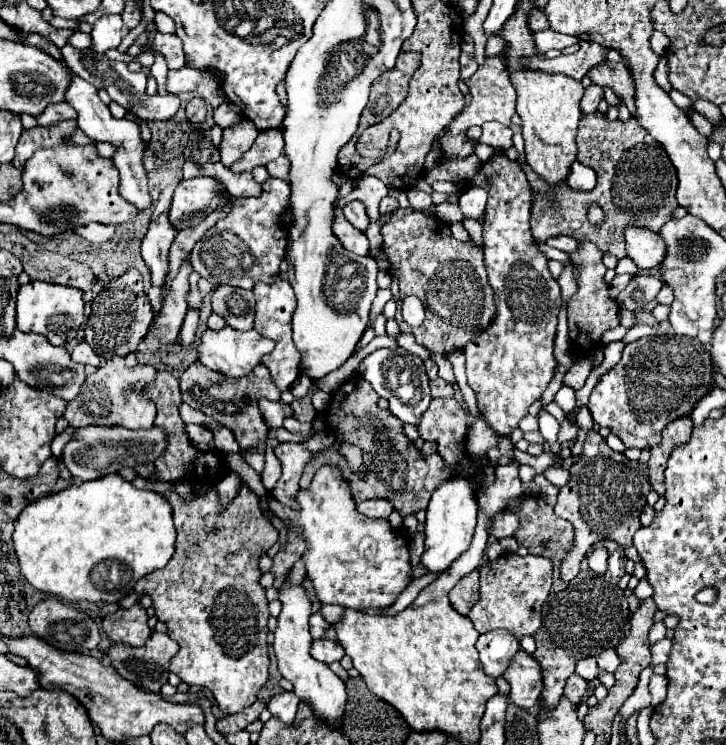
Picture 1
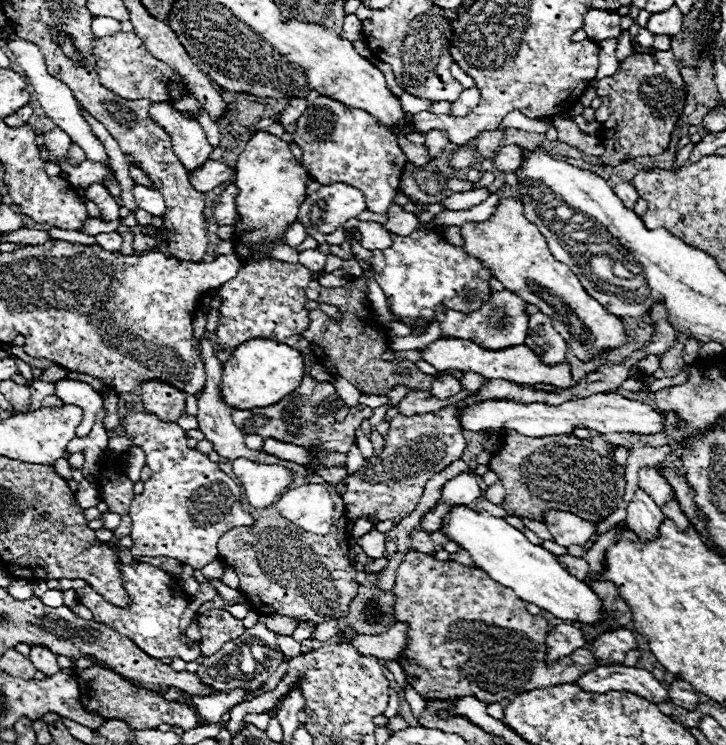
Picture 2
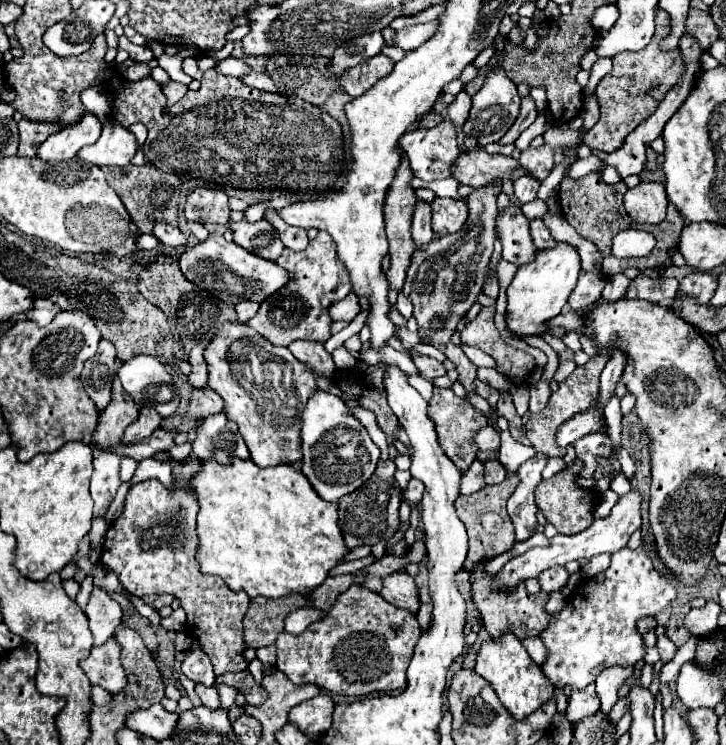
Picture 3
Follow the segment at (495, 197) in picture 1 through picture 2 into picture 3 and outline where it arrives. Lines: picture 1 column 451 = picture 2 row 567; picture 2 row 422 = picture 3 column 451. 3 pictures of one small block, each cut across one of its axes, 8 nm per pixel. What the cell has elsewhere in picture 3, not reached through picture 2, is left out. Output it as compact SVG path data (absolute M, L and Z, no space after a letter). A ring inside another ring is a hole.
M450 120L440 122L434 128L428 130L408 130L400 140L398 140L398 148L402 150L402 154L408 158L410 162L410 170L416 178L424 180L424 182L432 182L432 180L442 180L442 178L450 178L452 176L452 166L460 156L458 150L458 140L456 140L456 126Z

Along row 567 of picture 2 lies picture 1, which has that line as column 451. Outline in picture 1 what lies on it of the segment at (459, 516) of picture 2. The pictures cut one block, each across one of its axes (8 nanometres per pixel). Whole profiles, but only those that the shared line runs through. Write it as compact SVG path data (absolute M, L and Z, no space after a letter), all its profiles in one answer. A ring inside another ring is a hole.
M452 476L444 480L438 490L434 490L428 504L426 518L426 550L422 554L422 564L430 572L444 572L468 546L476 528L478 502L476 502L476 486L472 480L464 476Z

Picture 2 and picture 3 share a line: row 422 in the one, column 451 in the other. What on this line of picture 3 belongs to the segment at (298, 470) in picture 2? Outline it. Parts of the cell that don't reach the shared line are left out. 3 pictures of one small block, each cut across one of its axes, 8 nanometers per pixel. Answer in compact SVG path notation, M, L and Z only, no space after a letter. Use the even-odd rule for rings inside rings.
M434 198L432 202L432 230L438 234L458 232L468 218L468 206L462 200Z

